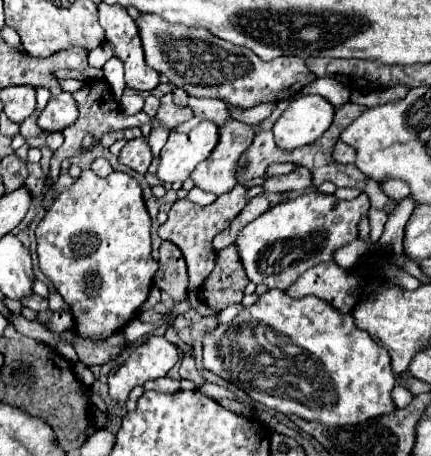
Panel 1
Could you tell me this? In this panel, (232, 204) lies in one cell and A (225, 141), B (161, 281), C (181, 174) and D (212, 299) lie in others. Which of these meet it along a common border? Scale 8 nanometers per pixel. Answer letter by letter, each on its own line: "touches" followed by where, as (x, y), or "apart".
A: touches (228, 191)
B: touches (183, 259)
C: apart
D: touches (210, 273)

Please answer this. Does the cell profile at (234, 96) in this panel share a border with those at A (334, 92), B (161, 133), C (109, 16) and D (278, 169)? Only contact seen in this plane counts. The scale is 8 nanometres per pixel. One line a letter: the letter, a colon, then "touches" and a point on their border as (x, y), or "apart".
A: touches (306, 85)
B: apart
C: touches (142, 50)
D: apart

